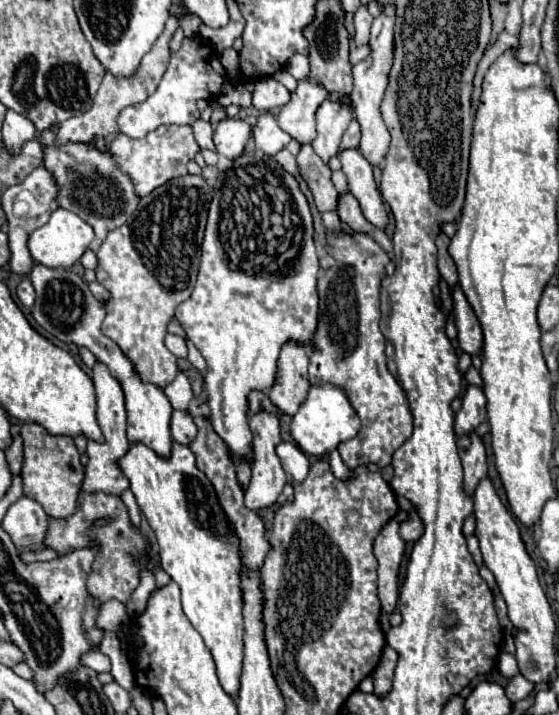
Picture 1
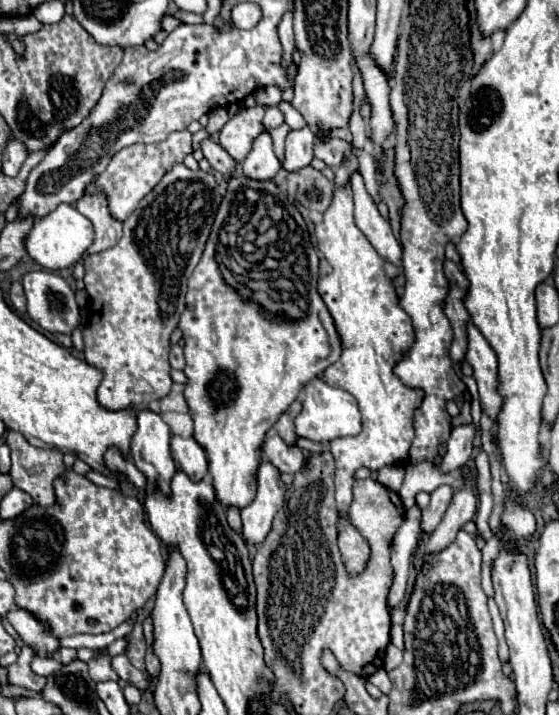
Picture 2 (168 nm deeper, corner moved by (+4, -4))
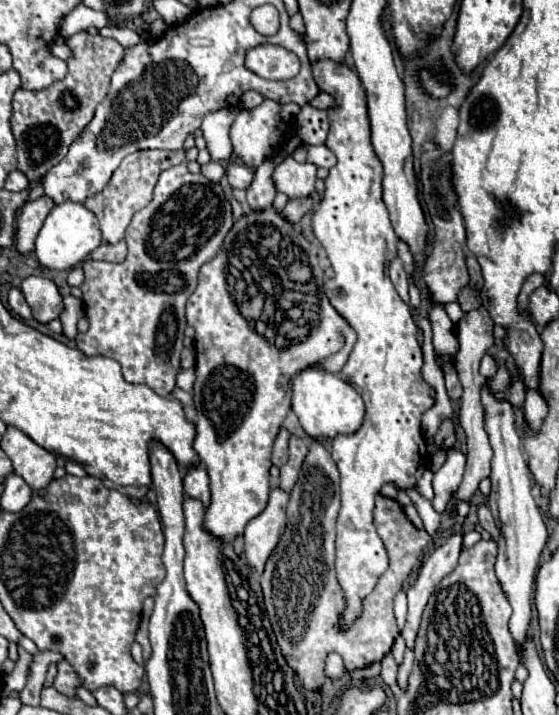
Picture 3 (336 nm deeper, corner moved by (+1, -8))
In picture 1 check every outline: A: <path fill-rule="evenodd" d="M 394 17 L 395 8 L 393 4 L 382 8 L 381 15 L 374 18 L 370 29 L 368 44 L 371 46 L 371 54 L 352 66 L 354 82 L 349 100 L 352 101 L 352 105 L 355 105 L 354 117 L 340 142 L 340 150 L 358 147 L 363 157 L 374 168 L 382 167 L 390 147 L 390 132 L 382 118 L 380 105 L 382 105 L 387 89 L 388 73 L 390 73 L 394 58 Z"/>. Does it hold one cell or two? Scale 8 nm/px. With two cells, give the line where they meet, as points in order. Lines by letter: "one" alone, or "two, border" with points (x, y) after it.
A: two, border (354, 117), (358, 121), (360, 129), (358, 146)

